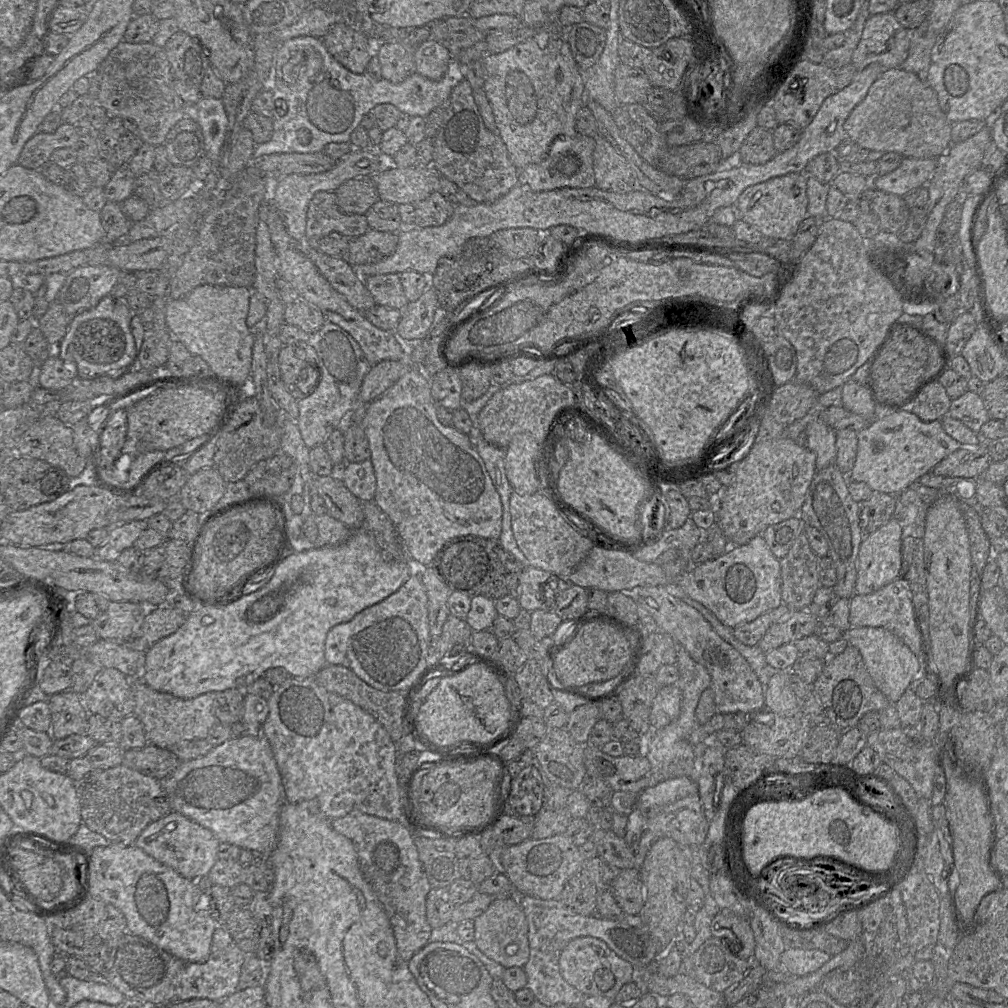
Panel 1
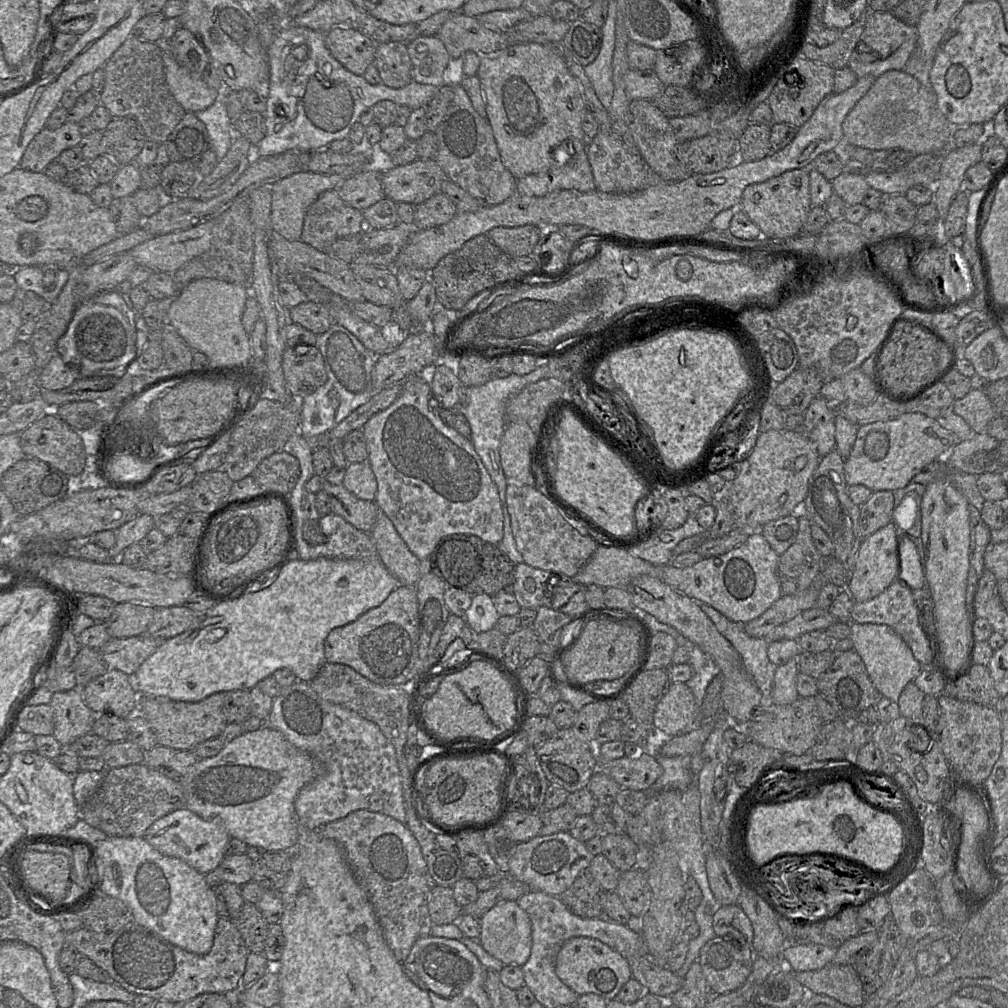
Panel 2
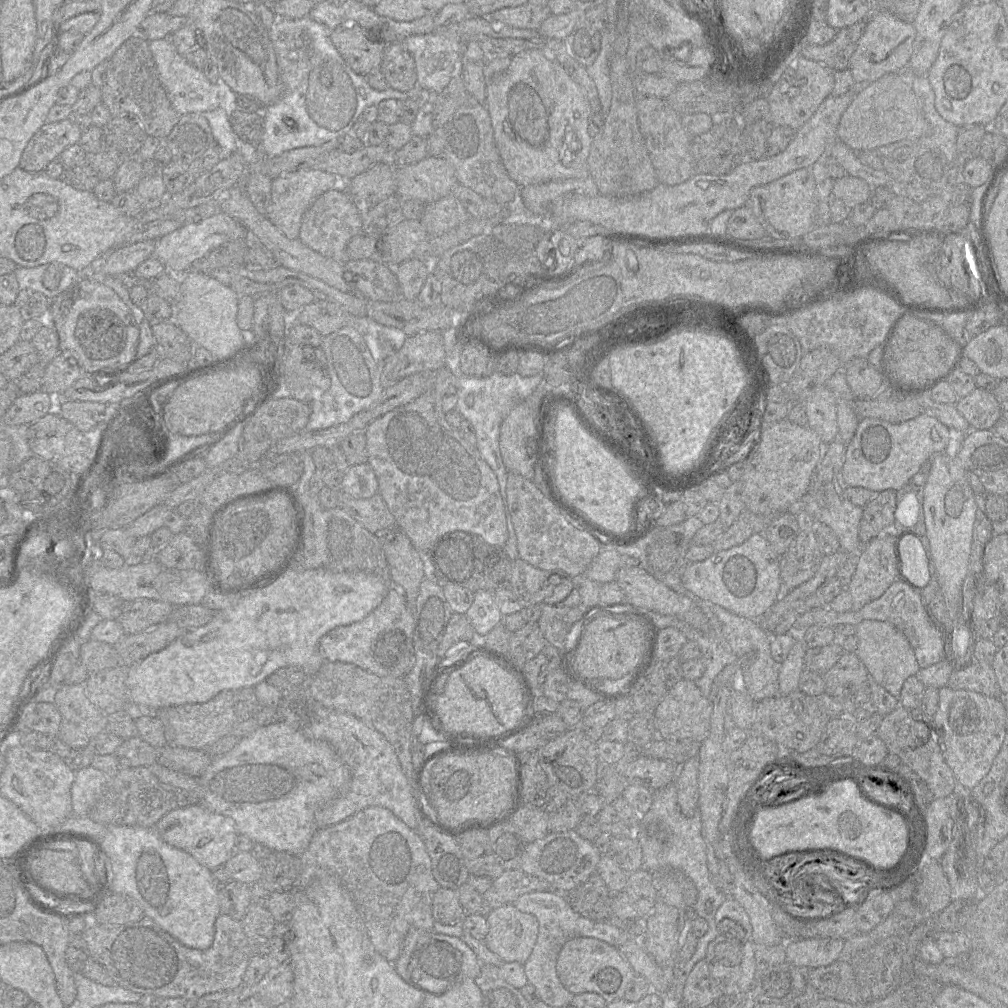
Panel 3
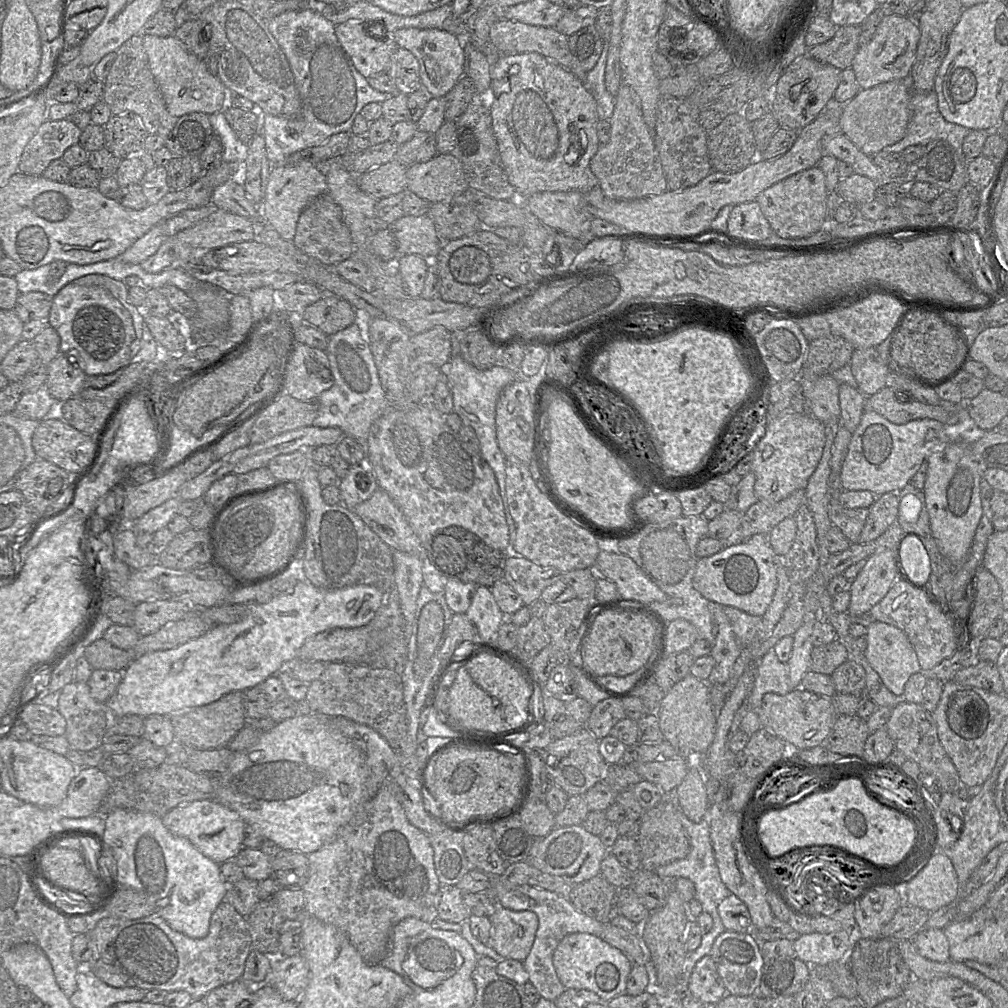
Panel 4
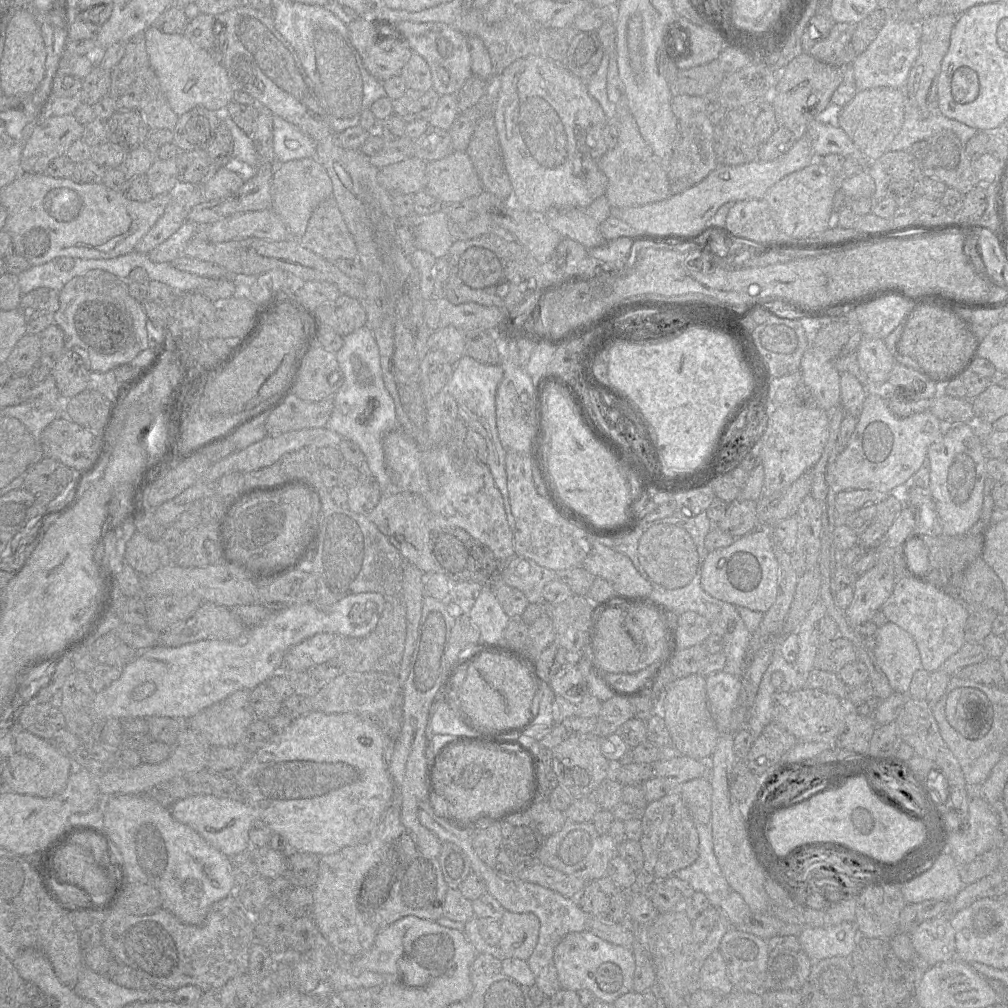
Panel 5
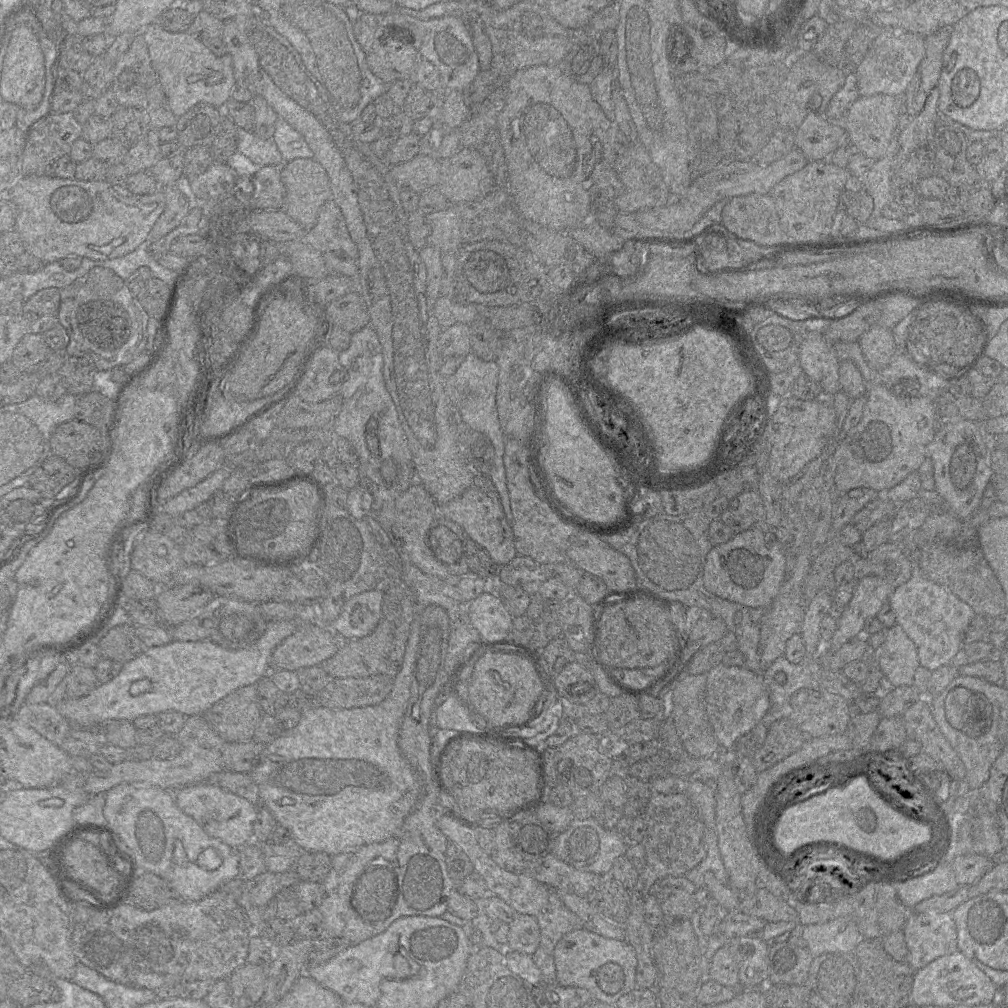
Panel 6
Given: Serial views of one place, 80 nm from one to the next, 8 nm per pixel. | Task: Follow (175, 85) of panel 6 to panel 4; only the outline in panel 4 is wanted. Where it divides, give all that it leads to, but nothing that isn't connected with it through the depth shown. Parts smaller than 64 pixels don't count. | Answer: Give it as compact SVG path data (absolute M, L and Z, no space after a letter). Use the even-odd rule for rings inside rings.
M145 35L143 44L150 70L171 115L176 118L191 112L212 115L225 109L227 88L218 75L208 72L203 59L190 53L177 37Z

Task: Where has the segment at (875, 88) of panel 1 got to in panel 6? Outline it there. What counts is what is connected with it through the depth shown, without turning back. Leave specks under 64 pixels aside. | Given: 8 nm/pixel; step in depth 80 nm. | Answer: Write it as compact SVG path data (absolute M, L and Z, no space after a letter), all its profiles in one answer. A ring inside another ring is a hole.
M885 94L859 96L841 120L841 125L845 129L854 150L873 161L883 158L898 126L902 105L903 96Z

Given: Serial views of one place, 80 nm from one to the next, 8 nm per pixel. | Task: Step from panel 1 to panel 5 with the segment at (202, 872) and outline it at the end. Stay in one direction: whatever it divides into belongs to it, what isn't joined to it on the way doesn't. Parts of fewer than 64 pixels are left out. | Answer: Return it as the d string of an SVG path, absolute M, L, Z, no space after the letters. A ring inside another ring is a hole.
M194 795L175 802L170 807L172 817L195 830L212 847L230 857L250 848L249 829L258 818L254 809L242 800Z

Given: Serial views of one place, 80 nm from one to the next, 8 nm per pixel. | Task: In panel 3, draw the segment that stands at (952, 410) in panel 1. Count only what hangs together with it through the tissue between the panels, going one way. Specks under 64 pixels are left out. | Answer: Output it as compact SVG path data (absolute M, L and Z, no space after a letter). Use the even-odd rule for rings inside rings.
M978 387L952 405L965 418L971 430L992 429L1003 415L993 392Z

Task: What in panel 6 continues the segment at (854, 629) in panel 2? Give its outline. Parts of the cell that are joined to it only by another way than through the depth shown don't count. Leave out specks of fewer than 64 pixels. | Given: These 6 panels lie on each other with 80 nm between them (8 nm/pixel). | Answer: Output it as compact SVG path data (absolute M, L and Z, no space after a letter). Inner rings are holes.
M899 625L887 629L885 642L876 652L877 667L890 688L912 686L917 668L920 666L917 649L913 641Z

